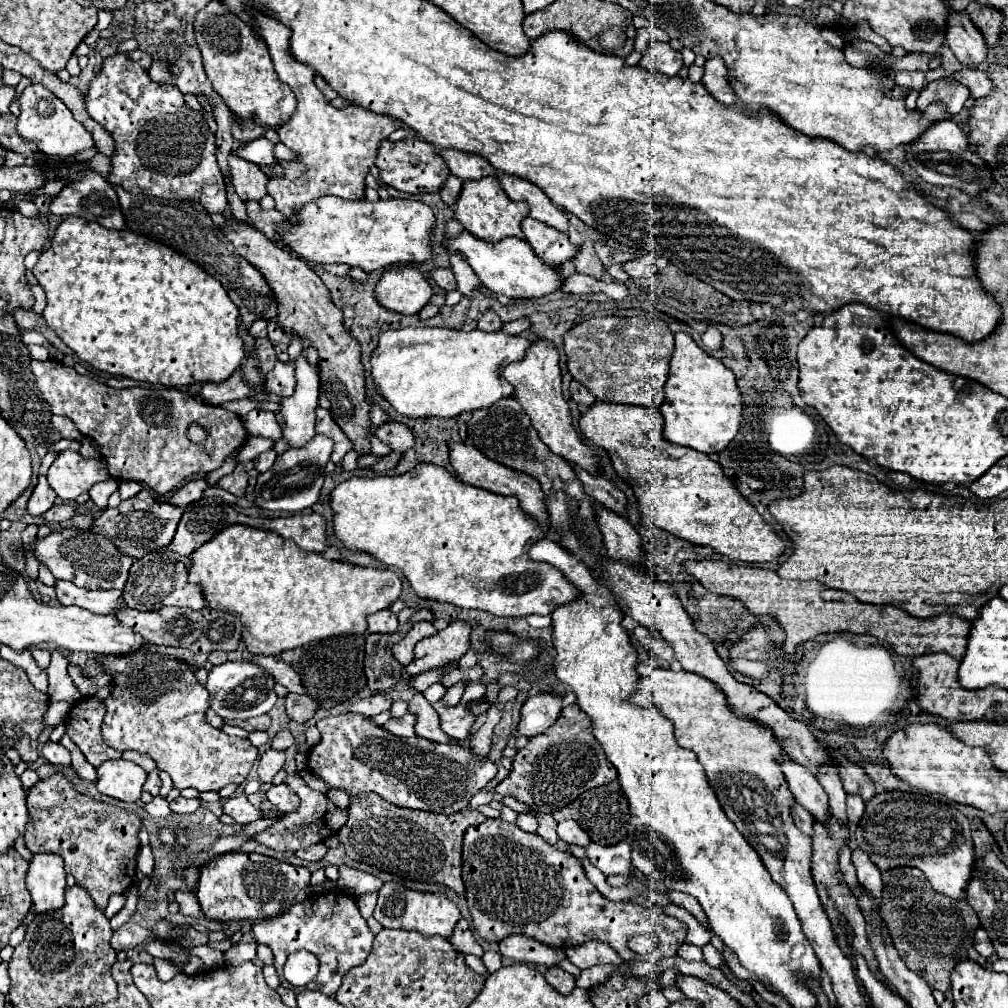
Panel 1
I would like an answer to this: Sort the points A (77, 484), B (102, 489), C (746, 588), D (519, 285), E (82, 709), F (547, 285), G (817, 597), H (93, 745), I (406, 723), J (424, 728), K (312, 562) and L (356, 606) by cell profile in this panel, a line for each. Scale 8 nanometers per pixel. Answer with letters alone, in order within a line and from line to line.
A
B
C G
D F
E H
I
J
K L

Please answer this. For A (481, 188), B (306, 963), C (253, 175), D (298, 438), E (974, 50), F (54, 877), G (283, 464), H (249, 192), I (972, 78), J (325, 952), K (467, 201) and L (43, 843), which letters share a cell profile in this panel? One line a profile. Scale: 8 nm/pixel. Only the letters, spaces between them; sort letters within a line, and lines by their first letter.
A K
B
C H
D
E
F
G
I
J
L

